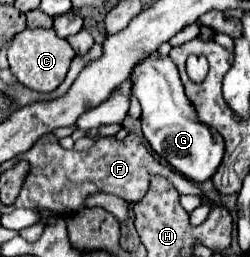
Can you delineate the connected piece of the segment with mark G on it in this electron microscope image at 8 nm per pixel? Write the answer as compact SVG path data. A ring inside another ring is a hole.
M151 52L147 58L143 58L139 64L133 66L131 84L133 84L131 92L135 98L139 98L143 110L141 128L151 148L189 180L193 182L209 180L217 170L217 166L221 164L225 142L215 128L205 126L197 118L195 108L185 96L173 60L169 56L159 56L159 52Z

